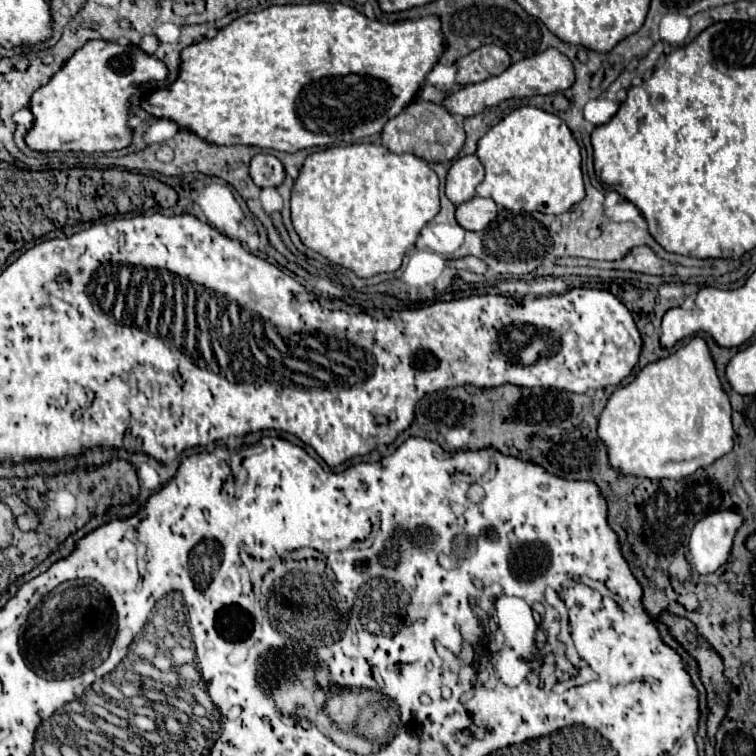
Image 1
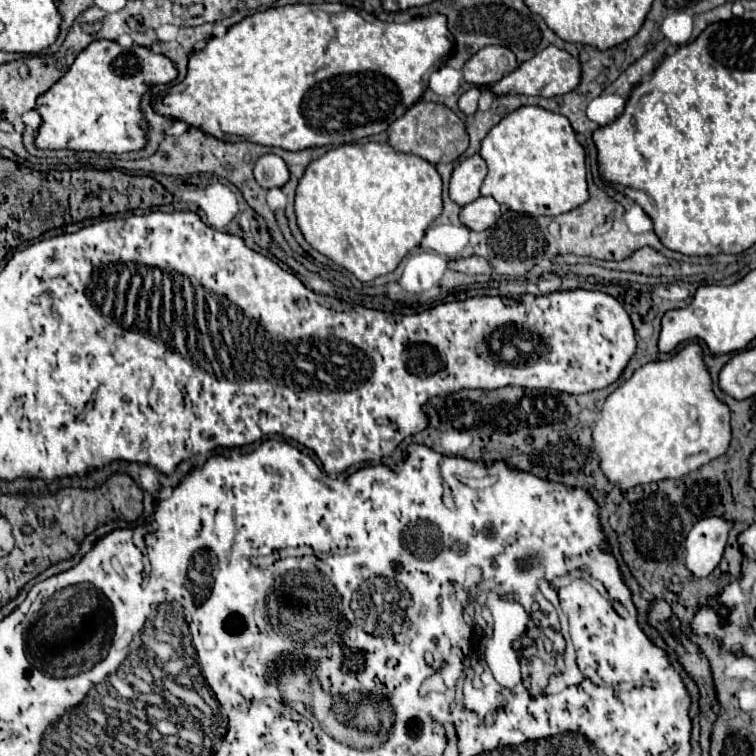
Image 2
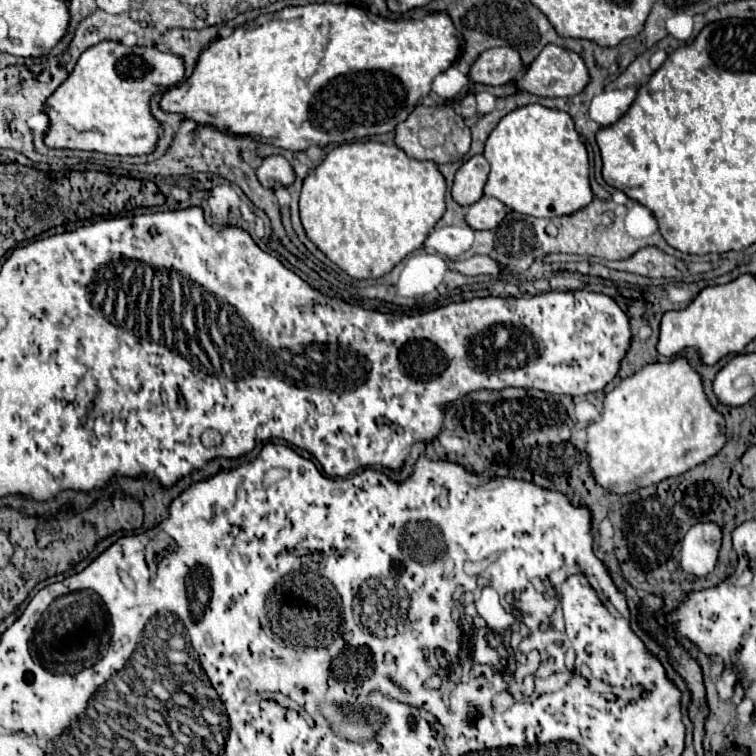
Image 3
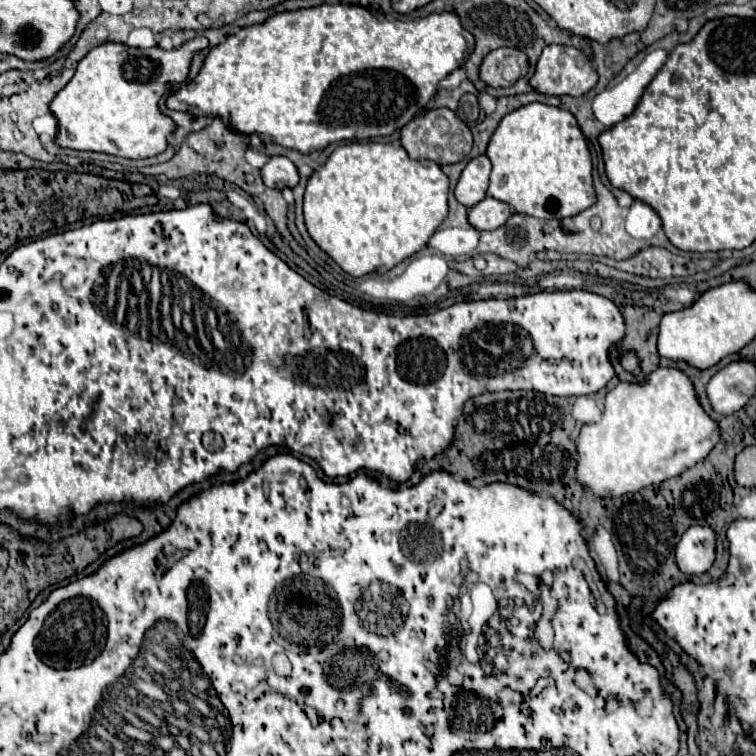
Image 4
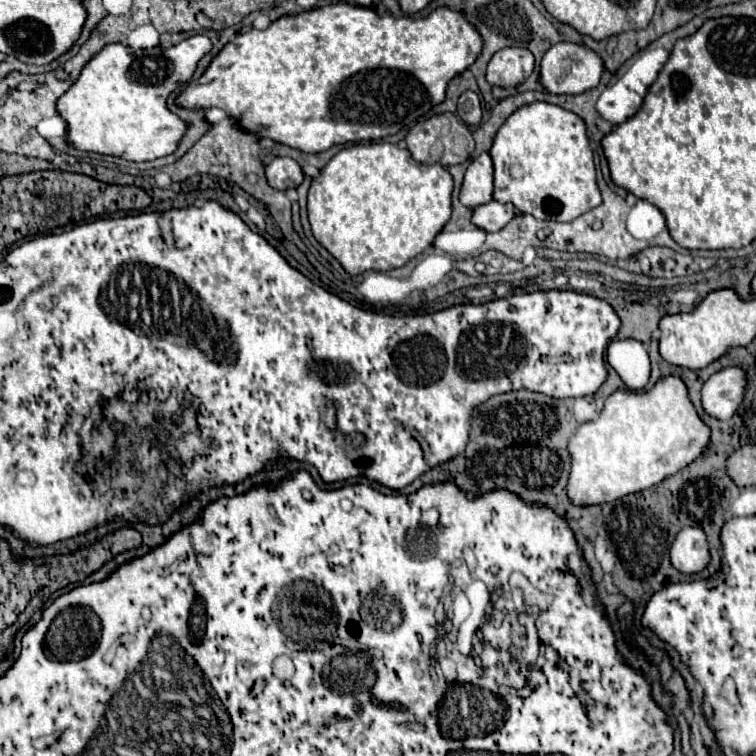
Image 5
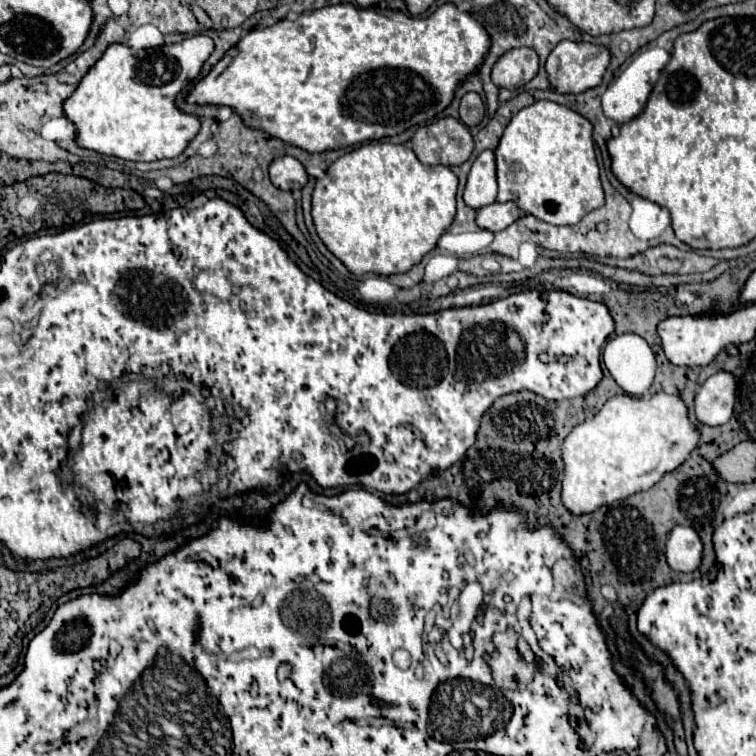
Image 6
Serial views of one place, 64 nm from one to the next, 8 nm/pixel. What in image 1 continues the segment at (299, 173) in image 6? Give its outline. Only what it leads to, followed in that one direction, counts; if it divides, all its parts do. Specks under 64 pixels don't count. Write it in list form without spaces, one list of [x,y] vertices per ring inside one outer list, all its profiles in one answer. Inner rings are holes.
[[[256,154],[250,160],[250,176],[256,186],[266,188],[266,186],[280,186],[286,172],[282,162],[272,156],[272,154]]]

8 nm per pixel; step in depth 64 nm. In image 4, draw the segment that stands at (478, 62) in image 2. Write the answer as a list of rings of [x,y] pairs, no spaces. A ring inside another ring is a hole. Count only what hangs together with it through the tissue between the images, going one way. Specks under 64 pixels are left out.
[[[518,48],[492,50],[480,64],[480,80],[492,88],[506,88],[528,72],[528,58]]]

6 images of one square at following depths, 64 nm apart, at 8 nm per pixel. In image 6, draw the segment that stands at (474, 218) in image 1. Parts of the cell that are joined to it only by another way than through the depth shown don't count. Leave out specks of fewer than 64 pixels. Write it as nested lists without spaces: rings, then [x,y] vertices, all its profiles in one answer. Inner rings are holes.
[[[494,202],[488,206],[482,206],[476,210],[476,224],[490,232],[500,232],[506,226],[510,226],[514,220],[518,220],[520,210],[514,202]]]

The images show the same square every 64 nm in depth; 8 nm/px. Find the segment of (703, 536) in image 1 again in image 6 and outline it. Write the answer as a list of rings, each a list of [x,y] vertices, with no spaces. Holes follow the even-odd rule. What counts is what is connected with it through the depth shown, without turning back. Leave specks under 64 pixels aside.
[[[676,526],[666,542],[666,560],[672,570],[694,572],[702,564],[702,540],[690,526]]]

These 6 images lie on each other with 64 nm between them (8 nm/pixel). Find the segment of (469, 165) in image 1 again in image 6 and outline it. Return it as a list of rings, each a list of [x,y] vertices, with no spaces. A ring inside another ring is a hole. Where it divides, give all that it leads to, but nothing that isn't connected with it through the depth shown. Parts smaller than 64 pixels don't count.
[[[484,150],[474,160],[464,188],[464,202],[476,210],[496,202],[496,164],[492,150]]]

